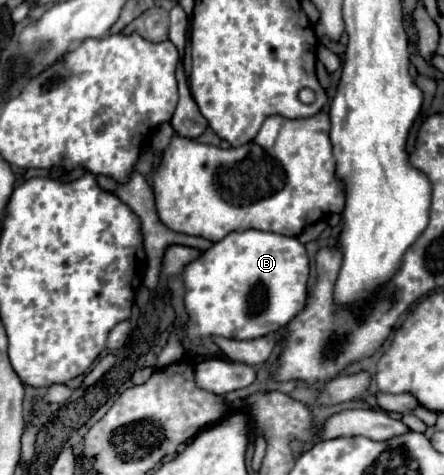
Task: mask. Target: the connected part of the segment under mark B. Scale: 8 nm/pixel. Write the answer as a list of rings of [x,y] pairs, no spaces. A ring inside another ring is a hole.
[[[262,230],[232,232],[220,242],[214,242],[210,250],[206,250],[198,260],[190,262],[184,268],[186,282],[184,302],[190,316],[184,330],[192,338],[192,342],[200,342],[202,338],[210,336],[250,340],[276,332],[284,328],[304,308],[308,274],[310,274],[308,254],[296,238]]]

